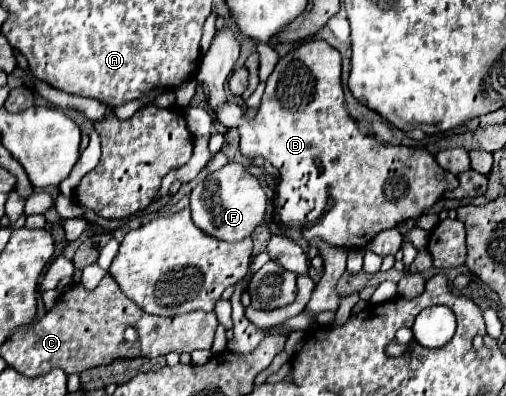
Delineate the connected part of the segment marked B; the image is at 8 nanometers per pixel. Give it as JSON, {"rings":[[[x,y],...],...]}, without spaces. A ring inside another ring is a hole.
{"rings":[[[324,41],[302,43],[300,47],[292,49],[286,57],[282,57],[266,81],[266,91],[256,117],[250,121],[240,117],[238,123],[234,123],[234,127],[238,127],[240,131],[242,155],[248,159],[264,157],[268,163],[280,169],[280,175],[294,175],[298,167],[306,167],[306,171],[310,171],[310,167],[318,167],[318,171],[334,171],[336,167],[334,183],[330,183],[332,207],[326,209],[326,213],[322,215],[322,219],[318,219],[318,223],[304,227],[302,235],[306,241],[320,237],[336,247],[350,249],[348,269],[346,269],[348,273],[362,271],[362,251],[356,247],[366,247],[370,239],[382,229],[396,227],[406,219],[418,221],[424,209],[430,209],[448,189],[446,171],[438,167],[436,159],[428,151],[412,149],[404,145],[378,143],[374,137],[358,131],[356,121],[348,115],[344,103],[344,91],[340,83],[340,53]],[[390,187],[392,187],[392,199],[386,195]]]}

